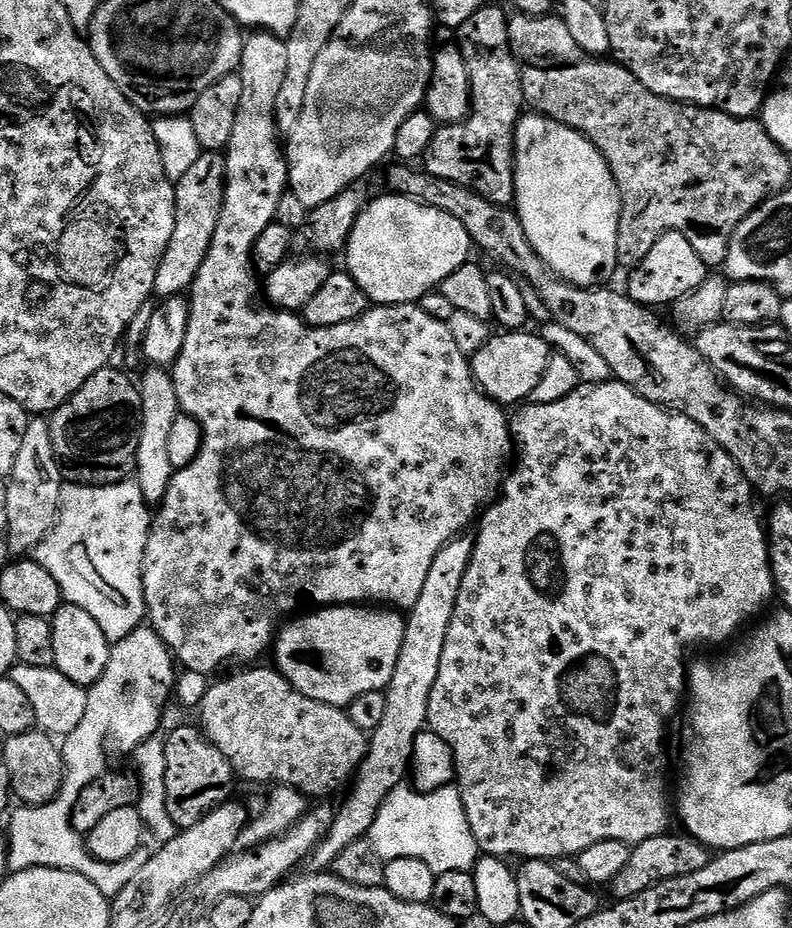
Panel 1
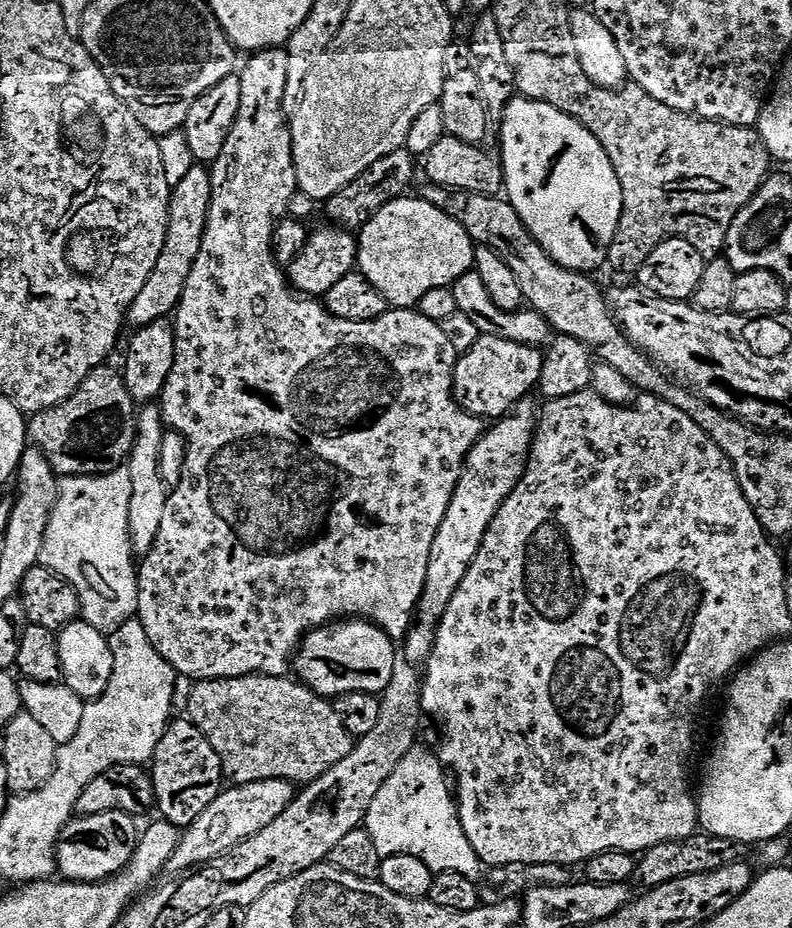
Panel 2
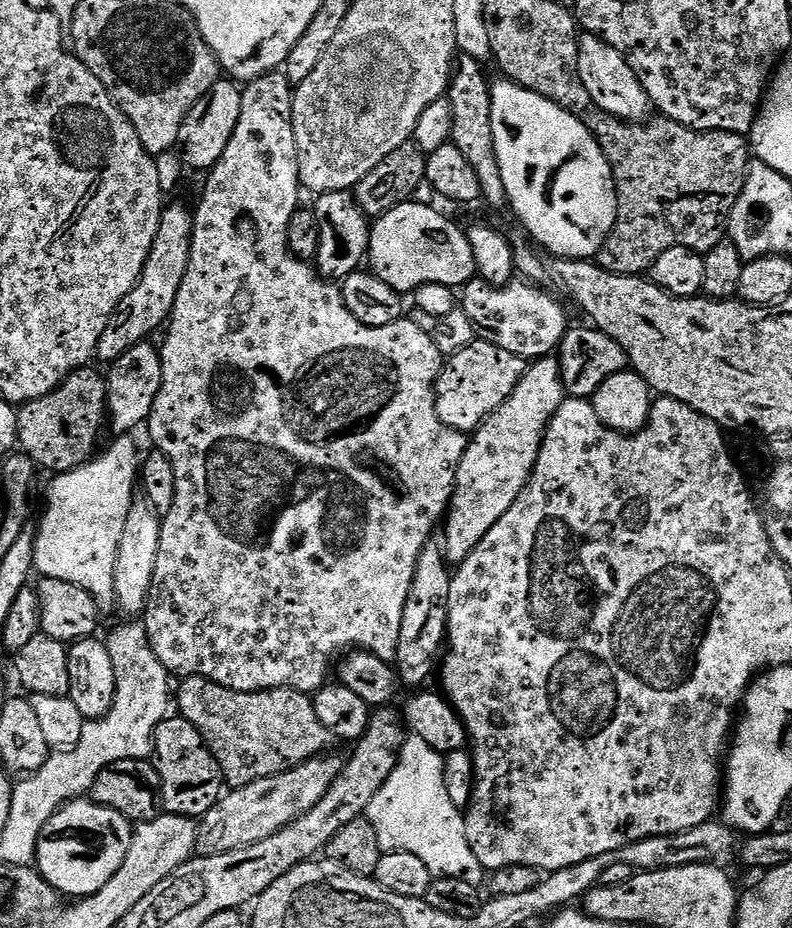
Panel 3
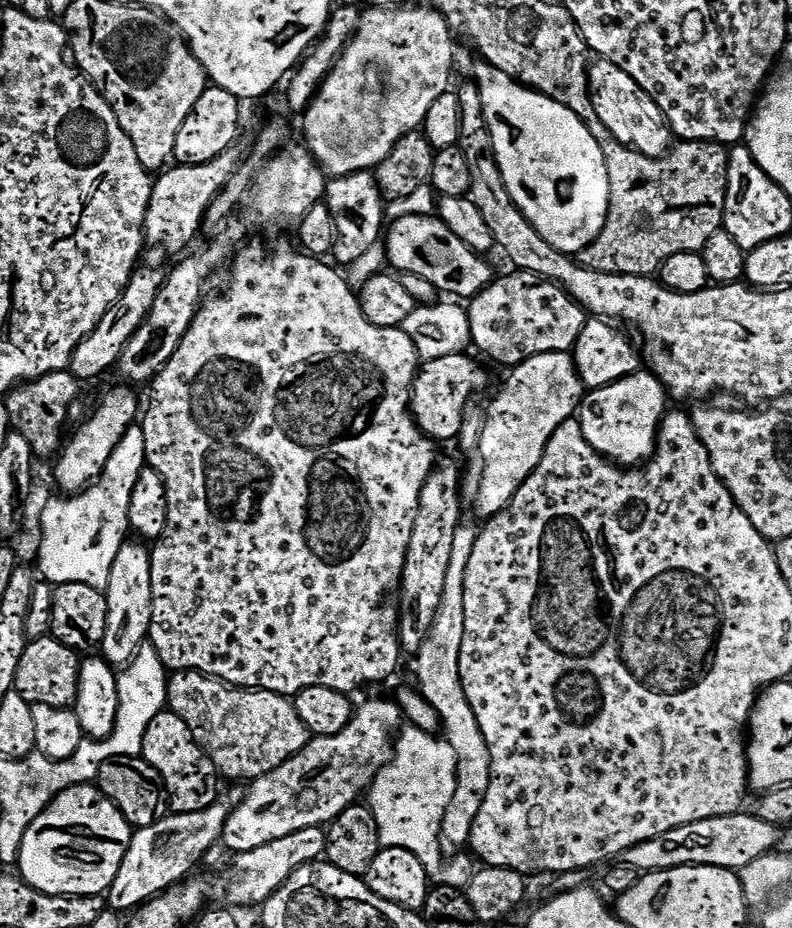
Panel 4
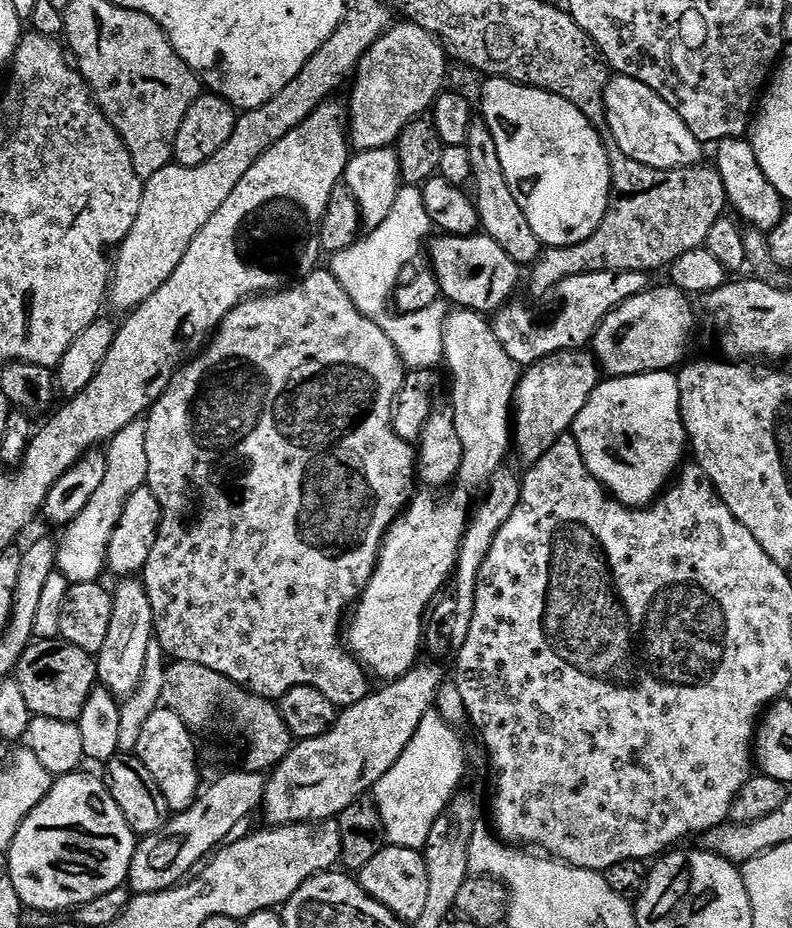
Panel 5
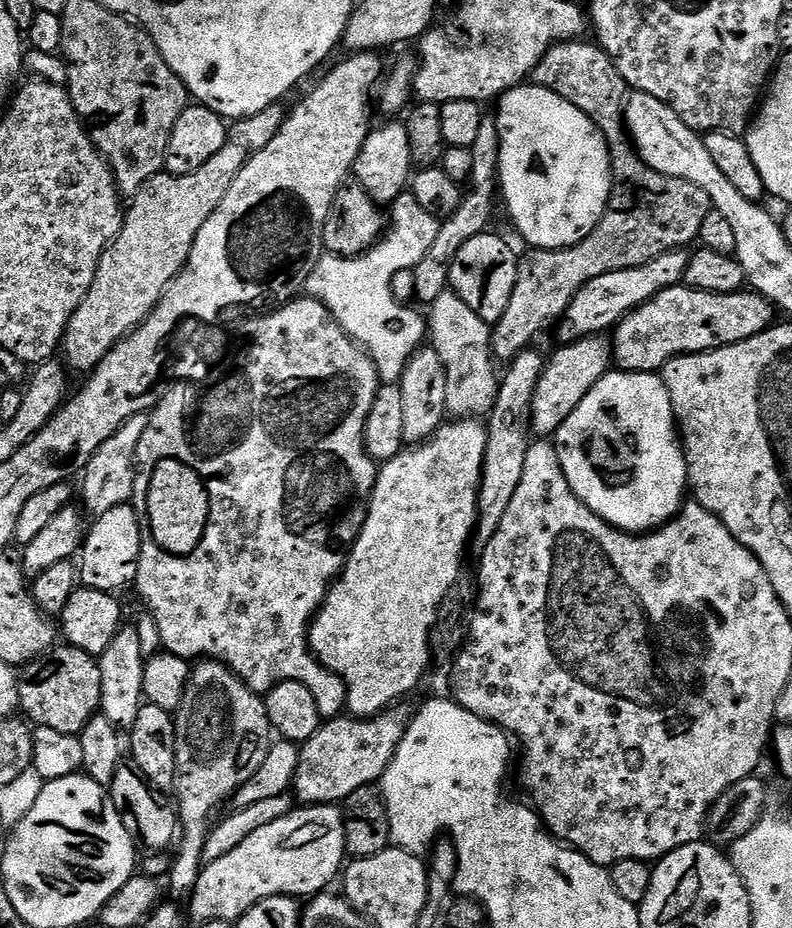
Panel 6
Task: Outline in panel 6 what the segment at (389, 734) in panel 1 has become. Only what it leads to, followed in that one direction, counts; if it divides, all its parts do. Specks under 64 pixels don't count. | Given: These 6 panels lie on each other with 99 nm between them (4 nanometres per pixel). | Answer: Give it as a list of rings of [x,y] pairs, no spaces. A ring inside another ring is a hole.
[[[603,335],[588,336],[574,344],[557,347],[557,352],[547,357],[542,378],[538,378],[538,386],[534,390],[532,403],[532,430],[537,437],[552,438],[556,431],[574,414],[578,402],[590,394],[592,387],[602,377],[607,376],[613,367],[612,350],[609,341]]]

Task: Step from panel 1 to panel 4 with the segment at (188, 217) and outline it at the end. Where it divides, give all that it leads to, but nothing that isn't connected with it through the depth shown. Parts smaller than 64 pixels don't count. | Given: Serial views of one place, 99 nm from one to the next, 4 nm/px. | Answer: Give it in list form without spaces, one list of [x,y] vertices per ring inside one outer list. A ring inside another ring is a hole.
[[[160,266],[137,267],[118,302],[110,306],[110,310],[106,310],[102,322],[98,322],[96,329],[74,350],[70,371],[77,380],[96,380],[107,368],[115,369],[119,365],[120,356],[126,350],[130,338],[134,338],[134,334],[146,322],[154,306],[154,298],[158,298],[162,290],[165,275],[165,269]]]

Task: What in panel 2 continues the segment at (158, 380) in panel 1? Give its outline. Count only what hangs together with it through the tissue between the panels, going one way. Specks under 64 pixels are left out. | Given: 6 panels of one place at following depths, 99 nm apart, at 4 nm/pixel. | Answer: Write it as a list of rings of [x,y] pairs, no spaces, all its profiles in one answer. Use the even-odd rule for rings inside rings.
[[[148,402],[139,409],[136,418],[136,437],[132,443],[132,450],[126,460],[126,467],[130,470],[130,542],[133,553],[142,558],[154,546],[154,538],[158,538],[158,529],[162,526],[162,513],[166,510],[170,489],[162,482],[162,474],[158,474],[158,454],[162,450],[162,438],[166,431],[164,415],[160,413],[155,403]]]

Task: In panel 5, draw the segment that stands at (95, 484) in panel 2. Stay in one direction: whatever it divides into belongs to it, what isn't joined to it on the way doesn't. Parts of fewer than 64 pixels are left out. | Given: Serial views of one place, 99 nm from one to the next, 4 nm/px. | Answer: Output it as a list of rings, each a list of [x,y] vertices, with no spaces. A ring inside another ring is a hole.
[[[143,419],[136,420],[130,426],[126,426],[115,436],[106,448],[106,478],[102,478],[102,486],[94,493],[94,498],[86,502],[86,510],[78,514],[63,529],[64,537],[59,537],[56,550],[56,566],[69,584],[81,584],[91,580],[99,581],[100,575],[105,575],[106,561],[108,559],[108,547],[110,546],[110,534],[114,534],[114,526],[118,526],[118,518],[134,490],[145,487],[148,479],[148,463],[146,462],[146,423]]]

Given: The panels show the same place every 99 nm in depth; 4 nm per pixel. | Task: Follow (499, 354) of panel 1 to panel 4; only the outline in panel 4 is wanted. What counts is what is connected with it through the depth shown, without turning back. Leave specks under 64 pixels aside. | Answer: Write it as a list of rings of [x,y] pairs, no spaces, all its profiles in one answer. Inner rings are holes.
[[[455,352],[453,356],[446,358],[423,361],[417,373],[412,387],[412,415],[416,418],[416,425],[434,441],[452,440],[456,435],[459,437],[464,431],[472,399],[488,388],[487,370],[468,355]]]

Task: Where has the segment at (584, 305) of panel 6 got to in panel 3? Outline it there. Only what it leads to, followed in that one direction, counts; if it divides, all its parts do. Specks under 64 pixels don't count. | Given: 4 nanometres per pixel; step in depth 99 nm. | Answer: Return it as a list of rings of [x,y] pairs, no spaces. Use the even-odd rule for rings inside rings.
[[[473,278],[463,285],[458,304],[466,318],[470,318],[479,339],[502,346],[502,350],[510,350],[510,354],[518,354],[526,362],[531,362],[542,356],[553,355],[570,327],[563,306],[544,290],[520,278],[513,279],[511,284],[501,288]]]

